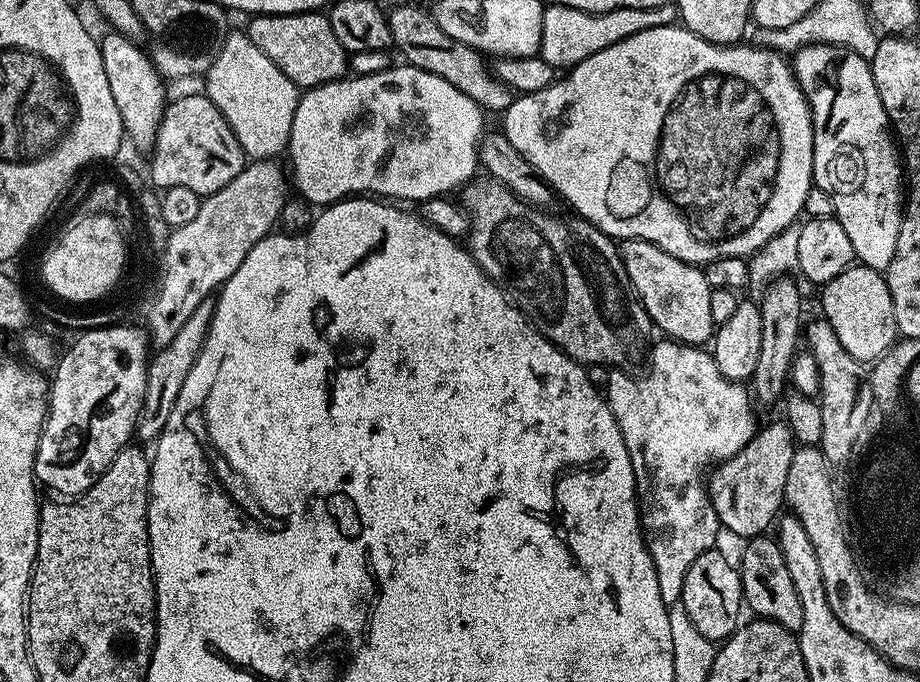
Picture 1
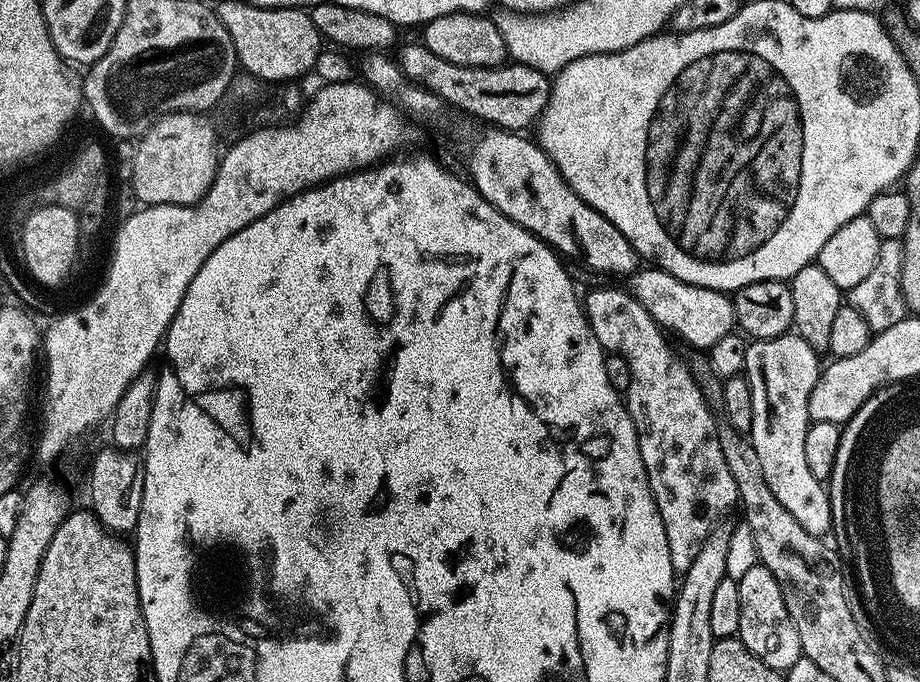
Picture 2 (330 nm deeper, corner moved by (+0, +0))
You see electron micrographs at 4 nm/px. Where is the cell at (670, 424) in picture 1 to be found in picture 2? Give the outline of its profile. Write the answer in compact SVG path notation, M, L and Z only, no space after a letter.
M623 287L620 288L600 288L597 292L592 292L588 296L588 304L586 300L586 315L589 324L592 325L594 334L598 338L598 342L604 347L605 353L612 354L617 352L618 355L624 359L624 364L628 367L628 396L626 392L626 403L628 405L628 413L636 427L636 437L638 438L638 446L642 454L642 462L646 466L646 474L650 482L650 490L652 496L656 500L656 509L662 518L662 526L666 526L666 542L670 546L670 562L672 563L673 573L685 574L691 568L691 563L698 555L699 545L706 539L708 532L711 531L714 524L721 519L728 506L732 503L736 504L738 481L731 477L730 469L726 464L726 458L722 454L722 446L719 445L718 430L716 429L717 417L712 417L713 409L710 407L709 402L701 389L697 380L689 371L689 365L680 360L676 360L674 353L668 349L668 344L664 341L664 333L661 327L652 319L643 306L636 301L635 297L631 295Z

